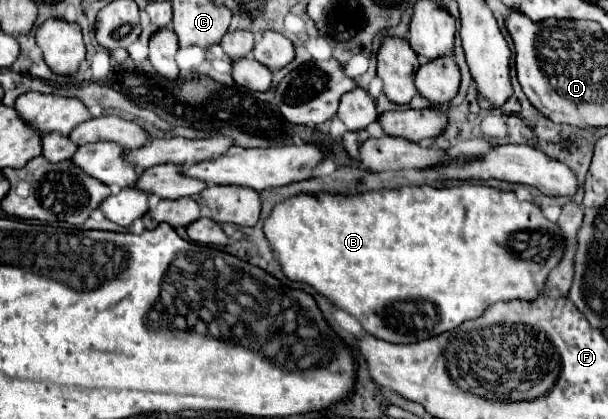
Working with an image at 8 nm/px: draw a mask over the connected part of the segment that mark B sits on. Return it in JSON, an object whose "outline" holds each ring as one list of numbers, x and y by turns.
{"outline":[[462,183,454,187,430,187,430,185,418,185,418,187,396,187,396,189,378,189,368,193,356,193,356,195,332,195,332,193,300,193,286,201,280,201,274,205,270,217,264,221,264,235,270,241,272,249,278,255,278,261,282,265,284,275,290,281,306,283,316,293,326,297,336,307,344,309,352,317,360,321,360,325,374,337,390,343,416,343,430,339,434,335,440,335,444,331,450,331,458,327,462,321,476,319,488,309,490,305,498,301,512,301,512,299,536,299,542,295,544,281,552,267,556,267,564,253,564,239,560,237,560,229,556,223,550,223,542,211,530,203,530,201,518,201,512,191,496,191,486,185,474,185,474,183]]}

